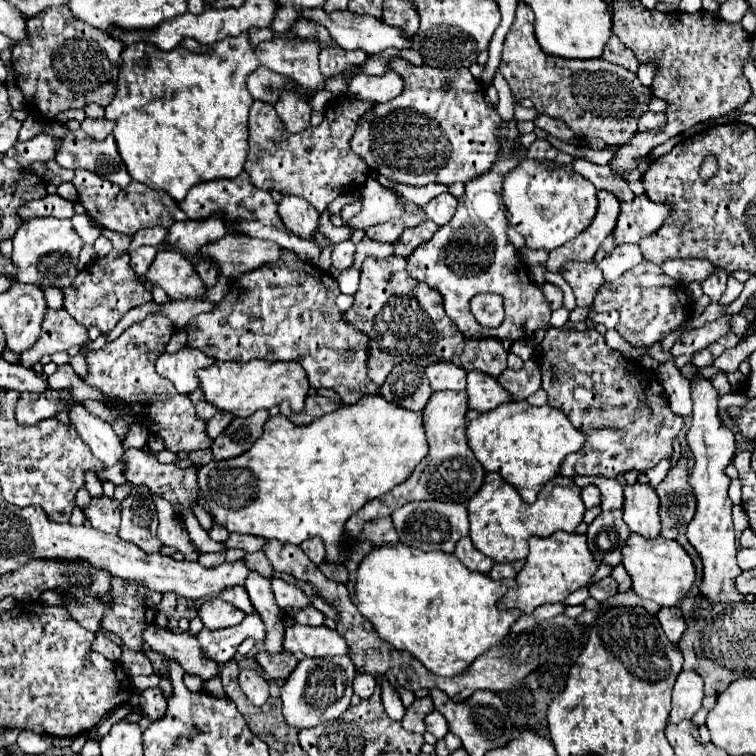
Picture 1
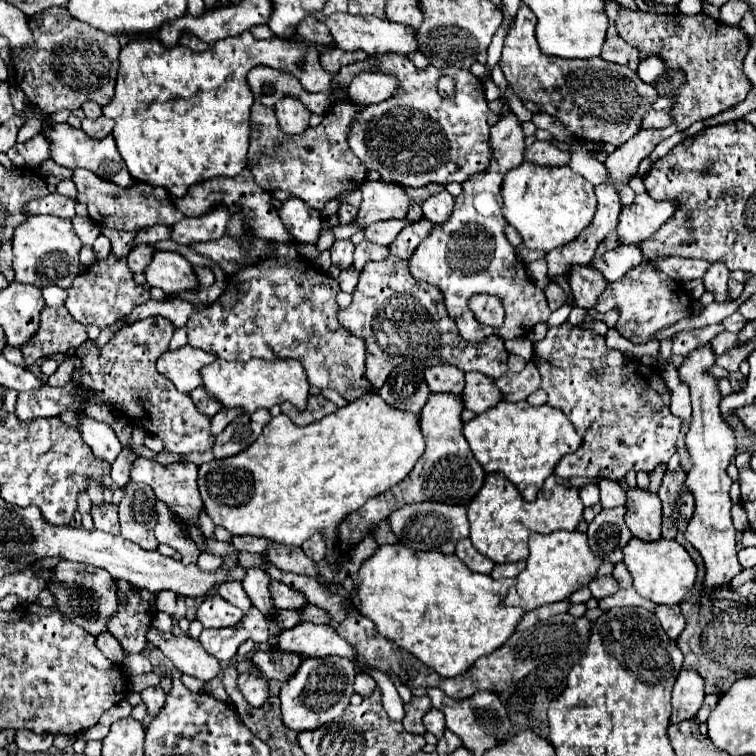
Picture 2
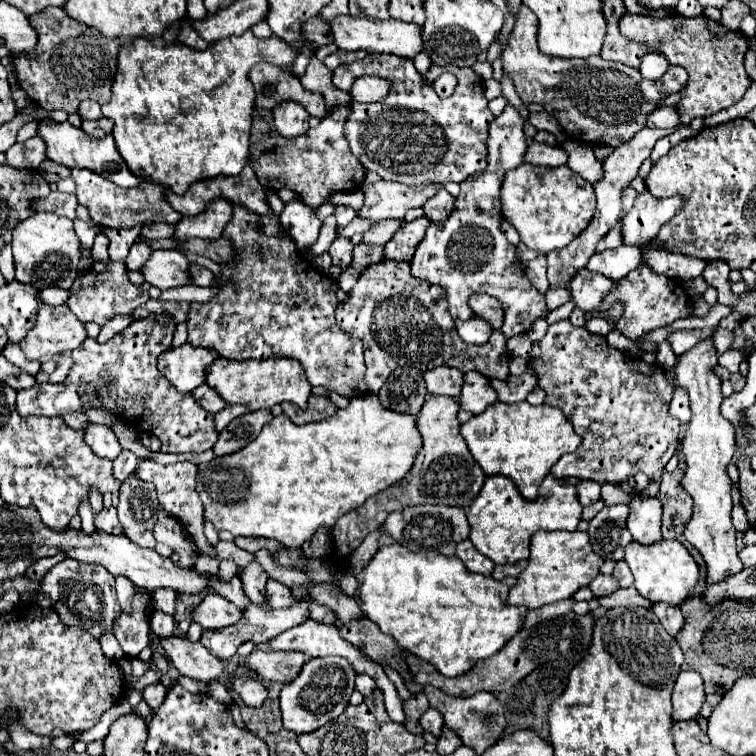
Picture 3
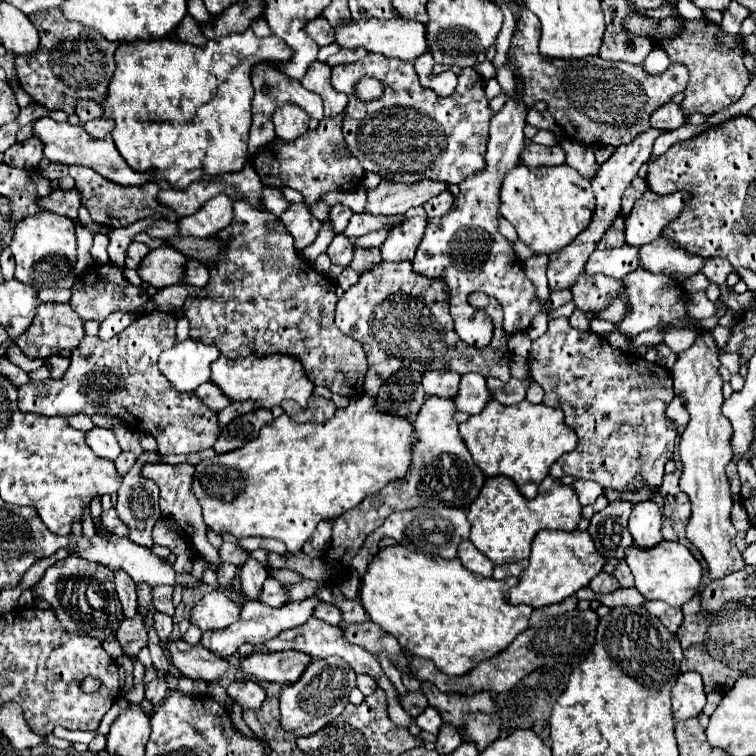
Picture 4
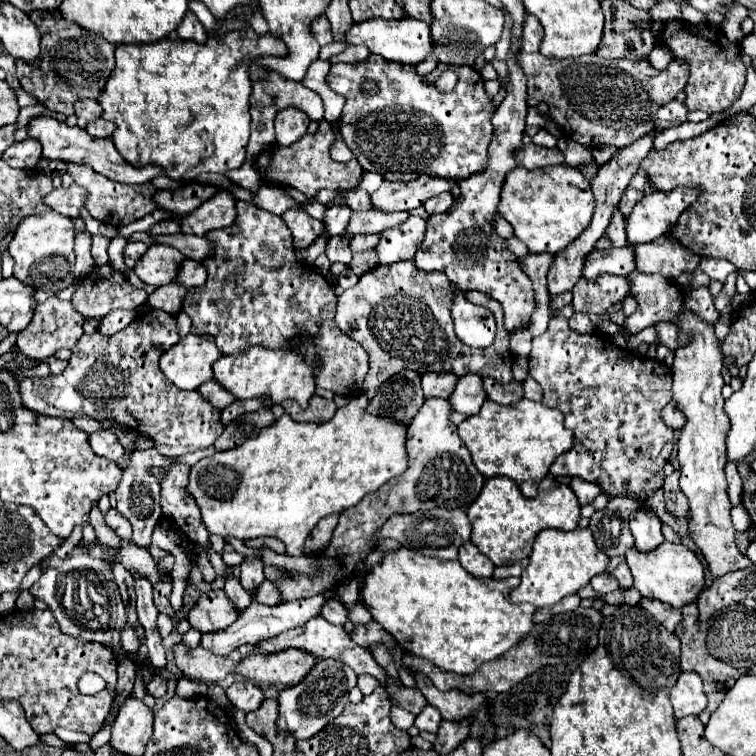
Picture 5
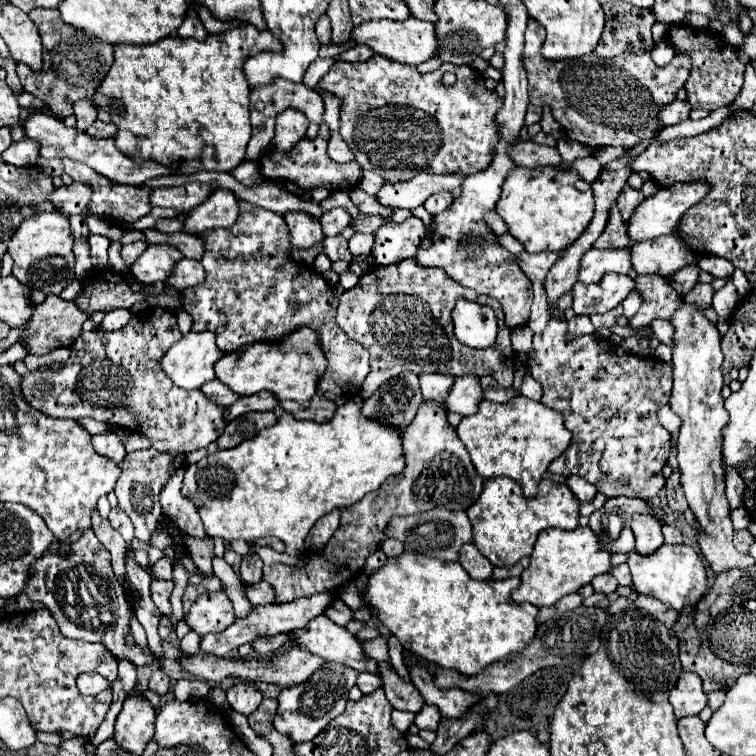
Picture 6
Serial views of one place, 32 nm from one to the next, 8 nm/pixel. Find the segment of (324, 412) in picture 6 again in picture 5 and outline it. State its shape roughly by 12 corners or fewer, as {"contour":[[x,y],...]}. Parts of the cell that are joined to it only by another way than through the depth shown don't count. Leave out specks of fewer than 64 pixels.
{"contour":[[312,396],[306,410],[298,402],[284,400],[282,408],[298,422],[326,422],[336,404]]}

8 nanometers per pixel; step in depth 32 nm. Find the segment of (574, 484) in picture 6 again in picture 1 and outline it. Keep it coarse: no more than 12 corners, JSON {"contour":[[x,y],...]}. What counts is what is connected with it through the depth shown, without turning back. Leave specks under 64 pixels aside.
{"contour":[[596,486],[582,488],[586,508],[600,506],[600,490]]}

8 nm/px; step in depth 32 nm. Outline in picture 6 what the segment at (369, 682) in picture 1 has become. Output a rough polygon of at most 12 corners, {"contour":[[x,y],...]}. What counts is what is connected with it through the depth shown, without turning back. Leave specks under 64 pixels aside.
{"contour":[[364,672],[358,676],[358,688],[362,694],[372,694],[382,680]]}

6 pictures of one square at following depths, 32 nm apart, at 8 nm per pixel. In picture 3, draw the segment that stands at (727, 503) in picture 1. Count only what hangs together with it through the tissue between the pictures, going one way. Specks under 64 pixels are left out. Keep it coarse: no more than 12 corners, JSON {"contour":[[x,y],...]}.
{"contour":[[698,342],[674,366],[690,394],[684,536],[706,582],[744,566],[730,520],[734,426],[720,414],[718,354]]}

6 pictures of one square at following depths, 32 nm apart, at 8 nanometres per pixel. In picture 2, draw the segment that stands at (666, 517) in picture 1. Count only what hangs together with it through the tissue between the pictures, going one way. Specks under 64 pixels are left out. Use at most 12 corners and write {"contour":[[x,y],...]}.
{"contour":[[682,478],[658,488],[668,538],[688,524],[694,498]]}

